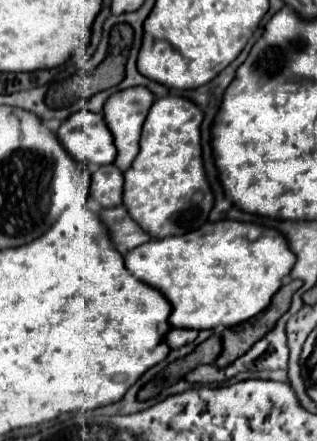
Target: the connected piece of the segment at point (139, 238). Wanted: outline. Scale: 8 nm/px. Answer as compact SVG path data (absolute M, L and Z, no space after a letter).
M116 206L116 208L102 208L100 216L104 220L104 224L108 226L112 240L118 248L118 252L122 252L124 256L134 250L136 246L152 240L152 236L148 232L144 232L128 214L126 206Z

